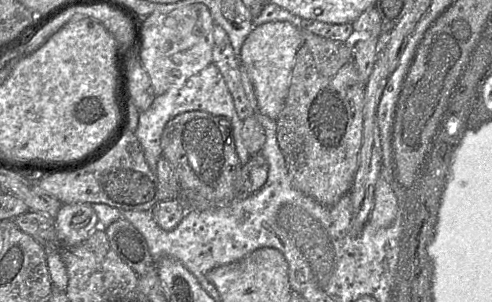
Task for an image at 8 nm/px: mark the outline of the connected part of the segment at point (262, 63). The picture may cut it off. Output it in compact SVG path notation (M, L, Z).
M271 21L254 26L242 45L241 63L253 85L258 112L271 119L276 120L285 106L301 43L302 33L296 23Z

